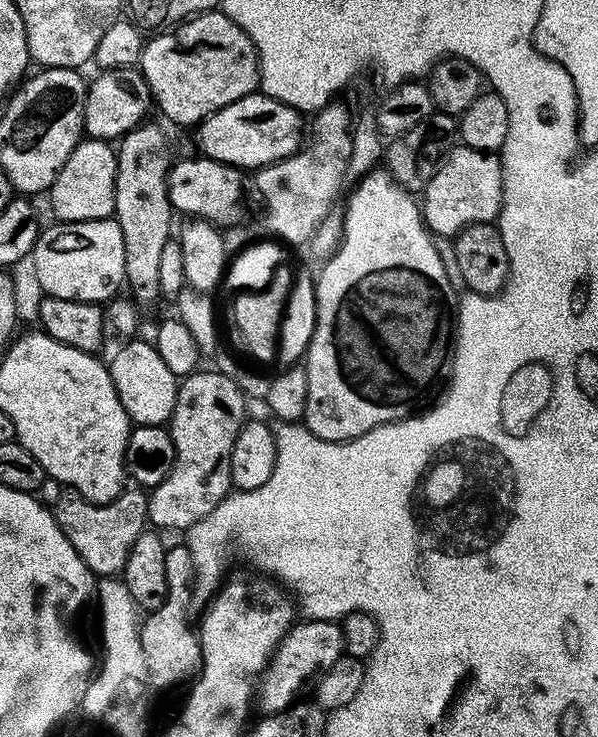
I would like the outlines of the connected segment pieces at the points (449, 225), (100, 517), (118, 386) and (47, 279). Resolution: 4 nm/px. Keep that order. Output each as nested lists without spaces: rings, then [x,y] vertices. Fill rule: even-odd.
[[[463,146],[453,147],[452,151],[441,159],[439,168],[422,193],[425,225],[429,233],[437,237],[455,237],[457,232],[471,224],[491,224],[499,217],[503,204],[504,166],[501,157],[494,152]]]
[[[132,486],[108,504],[91,504],[79,492],[61,492],[64,493],[57,498],[56,505],[51,505],[50,511],[62,534],[70,538],[70,546],[78,550],[89,572],[100,578],[119,577],[126,566],[126,558],[130,558],[134,542],[138,542],[138,538],[146,531],[149,493]]]
[[[132,338],[127,341],[125,348],[116,352],[116,357],[108,364],[108,373],[112,375],[114,390],[118,390],[118,398],[126,410],[129,421],[133,425],[159,424],[167,425],[172,419],[178,378],[170,374],[166,362],[158,355],[155,343]]]
[[[115,218],[73,224],[52,222],[39,233],[30,255],[31,262],[41,293],[87,304],[111,301],[125,283],[122,230]]]

